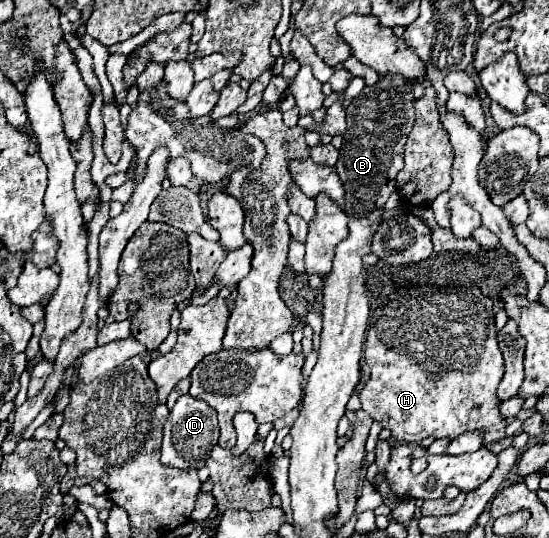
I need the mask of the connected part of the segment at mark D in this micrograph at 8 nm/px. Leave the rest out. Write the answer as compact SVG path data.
M180 395L176 405L170 411L170 417L164 425L162 439L162 463L172 467L204 467L210 449L218 443L218 419L216 413L206 401L192 395Z

